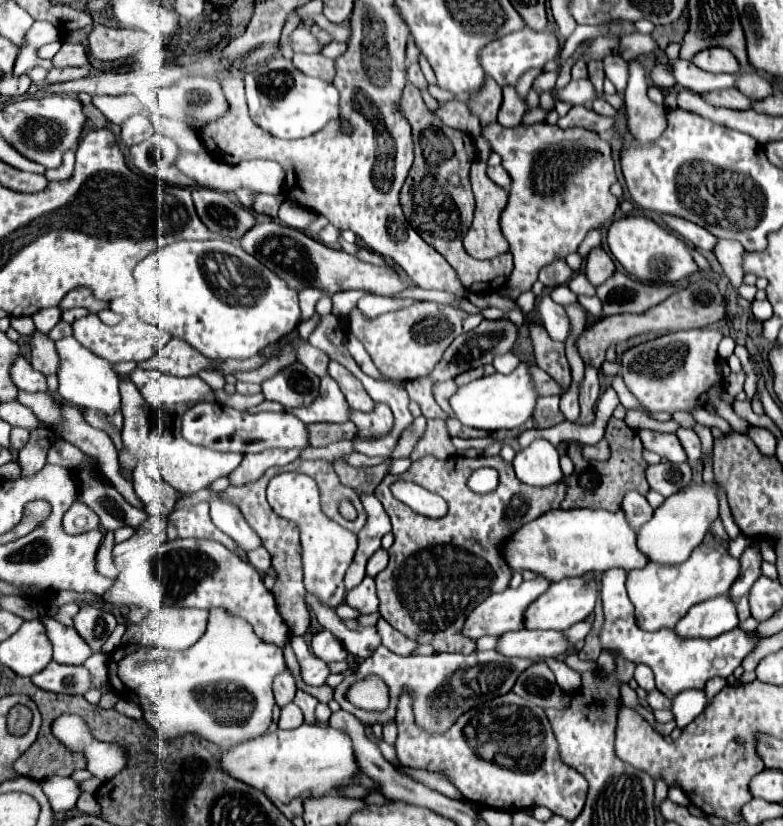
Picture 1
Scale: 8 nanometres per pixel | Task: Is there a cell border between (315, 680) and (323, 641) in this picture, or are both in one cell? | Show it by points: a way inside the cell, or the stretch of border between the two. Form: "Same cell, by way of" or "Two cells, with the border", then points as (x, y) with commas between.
Two cells, with the border (309, 640), (311, 651), (318, 658), (320, 658), (320, 660), (324, 660), (324, 662), (328, 663)

